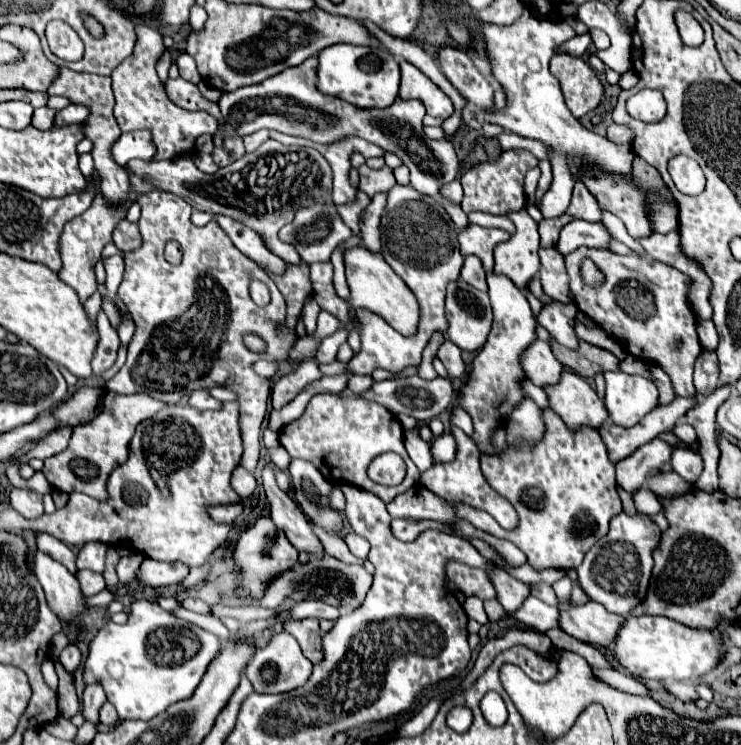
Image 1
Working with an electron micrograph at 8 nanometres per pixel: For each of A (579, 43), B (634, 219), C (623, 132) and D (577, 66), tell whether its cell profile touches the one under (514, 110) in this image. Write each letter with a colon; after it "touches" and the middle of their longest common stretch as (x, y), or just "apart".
A: touches (564, 42)
B: touches (631, 183)
C: touches (615, 142)
D: touches (560, 88)

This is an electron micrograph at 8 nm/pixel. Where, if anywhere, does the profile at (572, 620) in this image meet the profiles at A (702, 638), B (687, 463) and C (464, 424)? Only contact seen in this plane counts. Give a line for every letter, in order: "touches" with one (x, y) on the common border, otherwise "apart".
A: touches (618, 631)
B: apart
C: apart

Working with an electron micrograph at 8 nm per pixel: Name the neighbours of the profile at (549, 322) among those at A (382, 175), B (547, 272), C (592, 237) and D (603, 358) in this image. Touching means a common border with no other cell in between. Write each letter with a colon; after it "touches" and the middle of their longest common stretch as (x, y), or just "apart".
A: apart
B: touches (562, 302)
C: apart
D: touches (564, 345)

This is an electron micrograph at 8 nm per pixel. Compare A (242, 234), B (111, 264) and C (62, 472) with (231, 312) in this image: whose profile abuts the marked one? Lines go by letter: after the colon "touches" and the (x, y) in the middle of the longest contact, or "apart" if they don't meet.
A: touches (239, 248)
B: touches (123, 274)
C: touches (137, 393)

